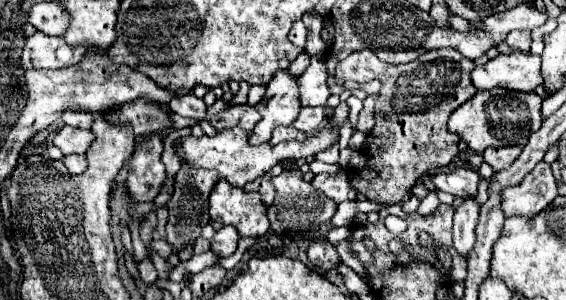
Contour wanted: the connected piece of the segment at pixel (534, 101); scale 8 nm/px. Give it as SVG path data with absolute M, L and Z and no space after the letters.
M476 92L474 98L456 108L448 120L448 130L456 132L470 150L482 154L488 146L524 146L528 140L524 132L540 128L542 98L536 92Z

